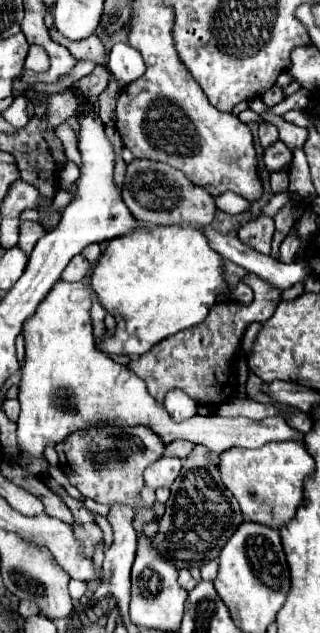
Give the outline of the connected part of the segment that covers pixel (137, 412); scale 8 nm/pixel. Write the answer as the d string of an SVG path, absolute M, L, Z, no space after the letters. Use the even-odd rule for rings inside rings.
M58 280L48 296L38 304L36 314L32 314L22 328L26 342L26 356L20 368L22 378L18 384L18 442L22 454L40 458L44 448L54 446L58 438L66 438L74 430L88 430L102 424L122 428L146 426L156 432L164 446L172 444L174 440L188 440L192 444L202 444L216 454L232 446L260 448L268 442L304 440L304 436L290 428L282 416L256 422L248 418L196 414L190 420L174 422L164 404L158 404L148 394L144 380L140 380L128 366L114 362L108 354L96 348L90 308L92 296L84 282L70 284Z

